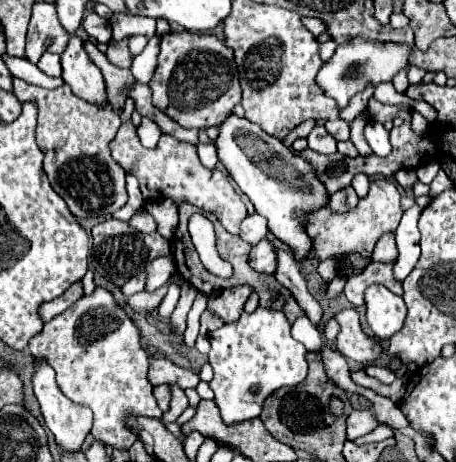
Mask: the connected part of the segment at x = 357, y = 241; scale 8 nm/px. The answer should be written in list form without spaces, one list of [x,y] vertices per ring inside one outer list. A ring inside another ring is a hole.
[[[376,179],[370,183],[370,193],[366,199],[360,199],[358,207],[348,213],[334,213],[330,207],[322,207],[314,211],[306,223],[308,235],[314,239],[314,253],[320,261],[326,261],[330,257],[344,259],[348,253],[360,253],[360,255],[372,255],[372,249],[376,241],[384,233],[396,231],[400,217],[402,217],[402,207],[400,207],[400,193],[396,185],[388,179]]]

